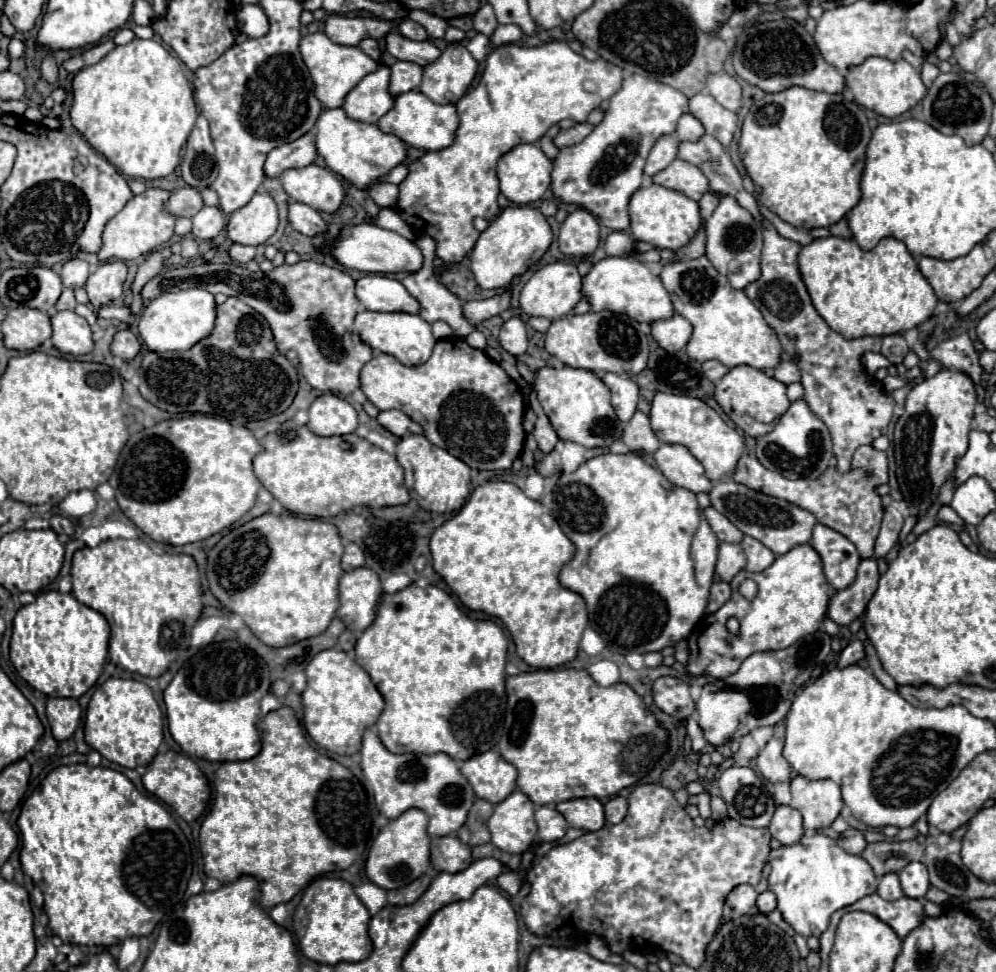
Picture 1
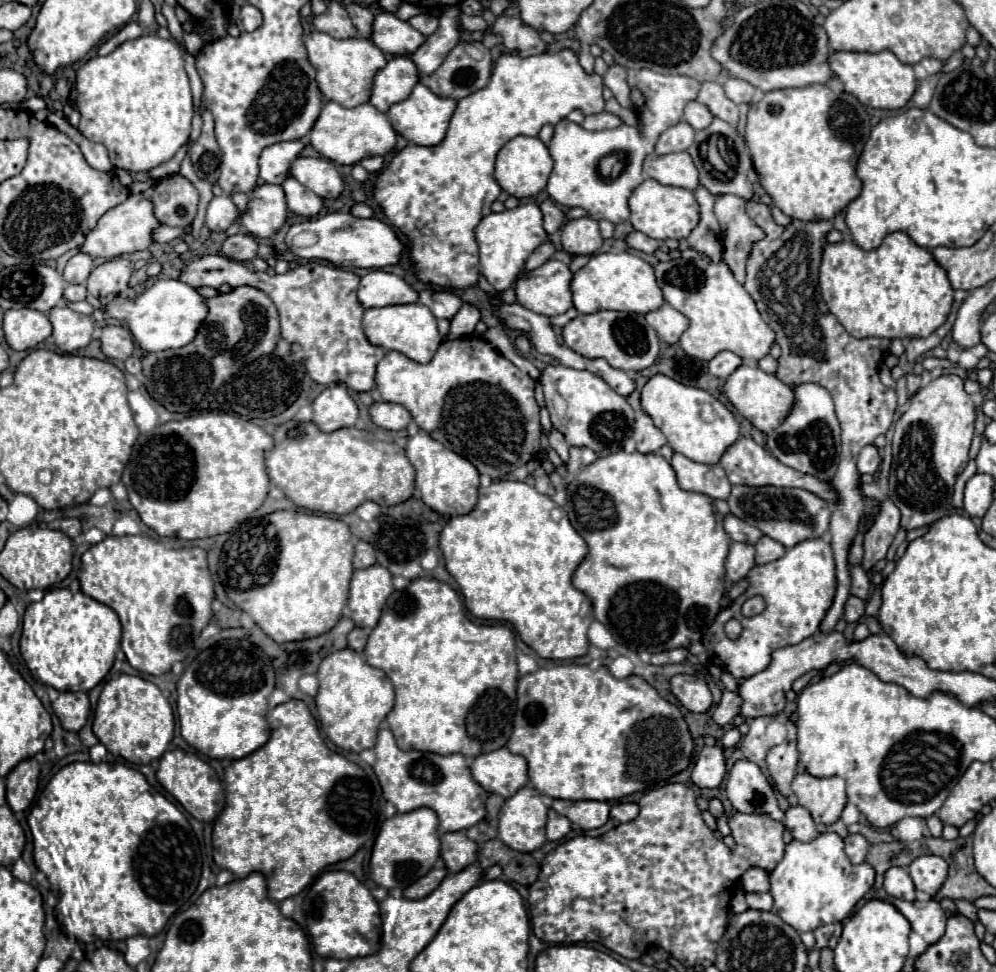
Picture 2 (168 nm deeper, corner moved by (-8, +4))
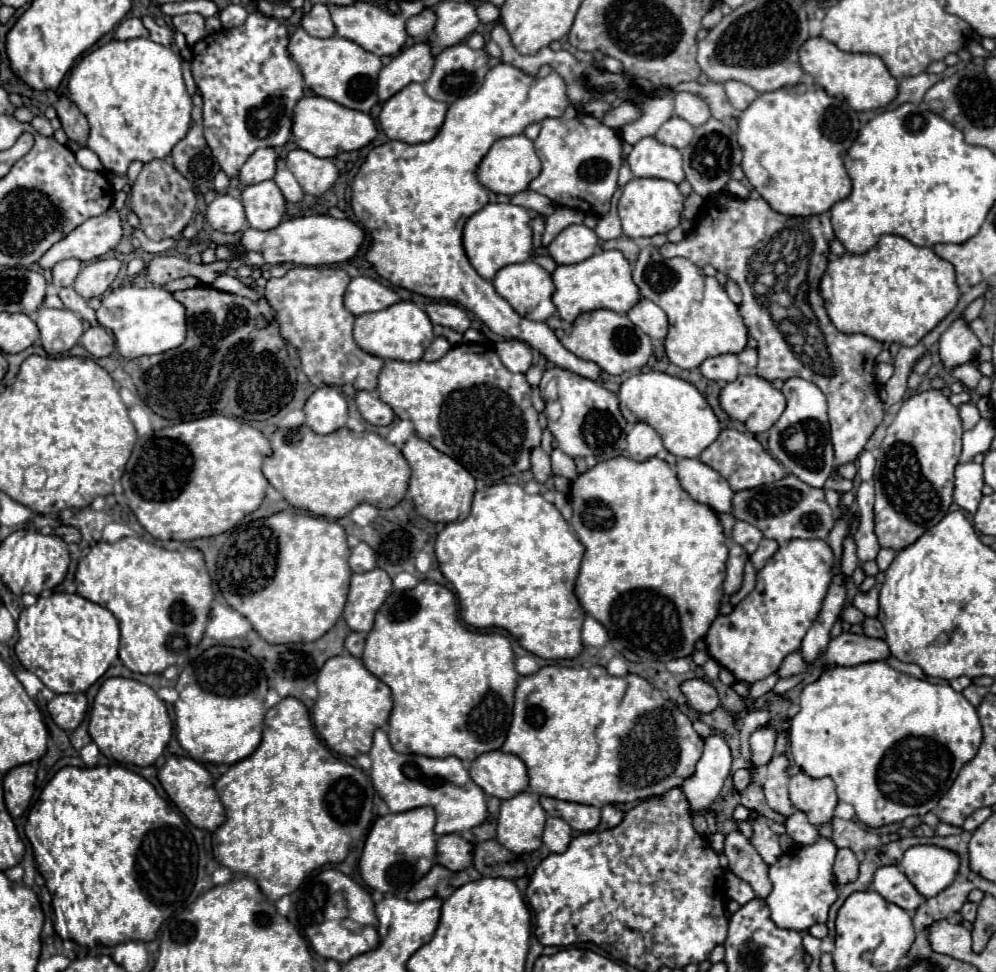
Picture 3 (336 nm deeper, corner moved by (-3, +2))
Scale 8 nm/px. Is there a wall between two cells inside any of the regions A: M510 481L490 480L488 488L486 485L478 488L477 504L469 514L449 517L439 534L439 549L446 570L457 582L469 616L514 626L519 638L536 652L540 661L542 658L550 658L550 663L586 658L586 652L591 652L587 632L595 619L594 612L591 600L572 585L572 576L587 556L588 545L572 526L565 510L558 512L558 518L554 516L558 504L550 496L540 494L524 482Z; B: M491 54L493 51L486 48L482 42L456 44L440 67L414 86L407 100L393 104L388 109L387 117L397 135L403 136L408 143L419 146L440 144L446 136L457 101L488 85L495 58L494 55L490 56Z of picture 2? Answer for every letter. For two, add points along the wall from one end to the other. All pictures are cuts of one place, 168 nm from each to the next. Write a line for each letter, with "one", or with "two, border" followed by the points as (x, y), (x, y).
A: one
B: two, border (422, 80), (435, 93), (448, 96), (456, 101)

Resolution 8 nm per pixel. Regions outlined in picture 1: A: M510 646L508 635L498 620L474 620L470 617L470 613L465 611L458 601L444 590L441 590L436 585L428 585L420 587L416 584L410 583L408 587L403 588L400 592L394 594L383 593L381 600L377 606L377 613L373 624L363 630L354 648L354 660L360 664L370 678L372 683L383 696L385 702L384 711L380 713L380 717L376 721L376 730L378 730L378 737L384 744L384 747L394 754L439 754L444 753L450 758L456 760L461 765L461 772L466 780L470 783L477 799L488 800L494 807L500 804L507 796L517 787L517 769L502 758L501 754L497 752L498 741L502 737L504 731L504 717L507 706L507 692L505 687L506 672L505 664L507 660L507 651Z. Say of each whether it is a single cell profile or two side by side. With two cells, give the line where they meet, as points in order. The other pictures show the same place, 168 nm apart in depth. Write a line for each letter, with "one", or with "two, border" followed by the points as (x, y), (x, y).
A: two, border (496, 749), (474, 754), (460, 764)

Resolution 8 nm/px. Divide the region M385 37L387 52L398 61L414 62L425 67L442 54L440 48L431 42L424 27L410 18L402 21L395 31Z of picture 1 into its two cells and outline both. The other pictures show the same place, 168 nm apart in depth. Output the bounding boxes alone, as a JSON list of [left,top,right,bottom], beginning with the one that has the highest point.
[[397,18,429,41],[385,30,442,67]]

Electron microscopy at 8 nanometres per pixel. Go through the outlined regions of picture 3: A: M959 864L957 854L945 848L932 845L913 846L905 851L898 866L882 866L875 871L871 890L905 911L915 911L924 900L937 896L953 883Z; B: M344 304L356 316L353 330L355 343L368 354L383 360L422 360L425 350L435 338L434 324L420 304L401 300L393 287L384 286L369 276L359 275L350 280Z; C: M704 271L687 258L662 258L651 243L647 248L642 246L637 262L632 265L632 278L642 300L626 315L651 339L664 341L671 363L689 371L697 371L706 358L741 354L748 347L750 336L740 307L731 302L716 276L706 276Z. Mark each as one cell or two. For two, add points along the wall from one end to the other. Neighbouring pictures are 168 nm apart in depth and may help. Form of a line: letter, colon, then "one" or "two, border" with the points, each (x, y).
A: two, border (898, 864), (898, 867), (908, 881), (926, 898)
B: two, border (401, 300), (383, 309), (361, 313), (356, 317)
C: two, border (642, 298), (645, 297), (653, 301), (668, 319), (668, 331), (663, 338), (664, 340)

